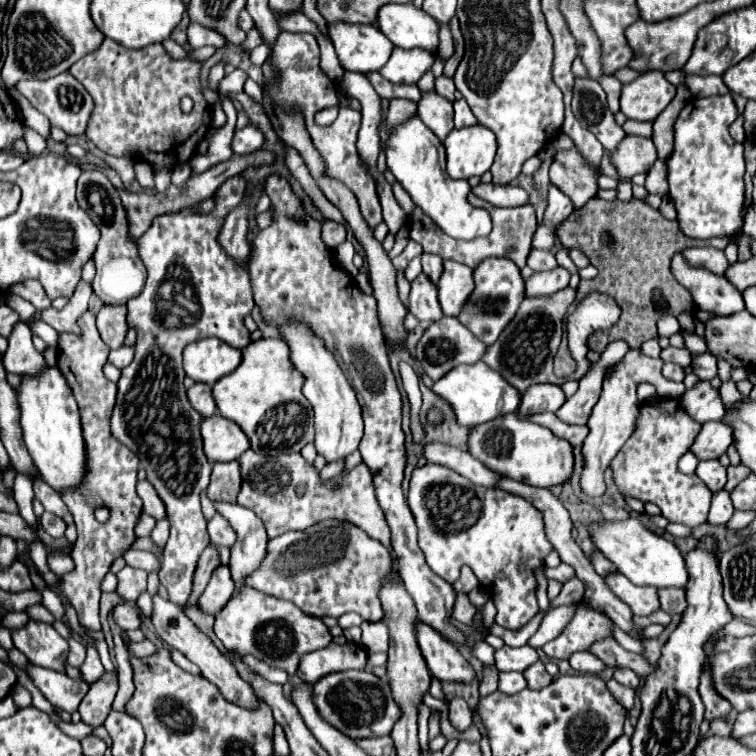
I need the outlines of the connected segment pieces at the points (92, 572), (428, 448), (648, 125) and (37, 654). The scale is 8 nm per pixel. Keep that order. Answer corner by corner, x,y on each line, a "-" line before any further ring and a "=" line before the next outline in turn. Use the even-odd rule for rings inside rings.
86,312
78,320
82,334
60,334
58,340
58,368
64,374
68,386
74,392
76,402
80,404
82,430
88,448
88,476
84,484
72,492
64,492
64,504
74,516
74,524
78,528
78,540
72,546
74,570
60,576
58,586
46,584
52,592
62,592
78,612
78,620
82,626
90,630
100,630
98,620
98,600
100,600
100,582
104,574
110,570
114,558
122,556
126,548
134,542
134,526
142,512
142,500
136,494
136,472
138,460
136,454
118,442
110,434
110,416
116,400
116,384
106,380
102,368
108,360
110,348
102,342
94,312
-
98,506
106,506
110,510
110,520
106,524
96,522
94,510
=
426,442
422,446
422,454
428,462
452,468
454,472
458,472
458,474
466,476
468,480
472,480
480,486
486,486
486,488
490,488
492,480
496,480
496,476
500,476
500,474
488,470
484,464
480,464
470,452
464,452
456,446
448,446
442,442
=
626,120
626,124
622,124
624,132
630,136
652,136
652,122
638,122
638,120
=
28,620
20,630
12,630
12,642
32,664
64,672
68,644
50,624

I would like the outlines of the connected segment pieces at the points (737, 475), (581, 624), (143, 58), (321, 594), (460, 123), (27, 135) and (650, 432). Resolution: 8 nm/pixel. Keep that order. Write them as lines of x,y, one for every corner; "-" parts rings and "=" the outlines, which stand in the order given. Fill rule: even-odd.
740,464
740,466
730,466
730,468
728,468
728,482
726,482
724,488
726,488
728,492
732,492
732,488
734,488
736,484
740,484
748,474
750,474
750,468
744,468
742,464
=
578,604
578,610
572,622
564,628
564,632
548,642
542,650
552,660
568,660
574,652
586,650
592,642
602,640
604,636
612,636
610,628
614,624
600,612
588,608
588,604
=
106,38
96,52
80,58
70,68
70,74
84,84
84,88
90,92
96,104
86,136
106,154
128,156
132,160
140,160
148,164
152,174
156,174
158,170
166,170
166,168
172,170
174,166
188,162
198,152
196,150
198,144
202,142
202,138
212,126
212,108
202,96
200,70
202,70
200,62
170,58
166,50
162,48
162,44
152,44
148,48
130,50
-
184,96
190,96
194,100
194,108
188,114
182,112
180,108
180,100
=
324,520
304,532
286,532
268,540
262,564
244,578
246,586
294,602
308,616
360,614
366,622
384,618
378,590
392,568
390,552
350,522
=
456,100
454,102
454,124
456,128
464,128
464,126
474,126
478,120
474,118
470,106
466,104
466,100
=
24,128
24,140
28,144
30,154
34,154
34,156
42,154
44,148
46,148
46,140
36,130
32,130
32,128
=
676,398
642,402
632,436
610,462
610,470
620,494
656,504
662,510
662,516
666,516
670,522
690,528
704,524
710,510
712,492
704,488
700,478
686,476
676,468
676,460
688,452
700,428
702,424
692,420

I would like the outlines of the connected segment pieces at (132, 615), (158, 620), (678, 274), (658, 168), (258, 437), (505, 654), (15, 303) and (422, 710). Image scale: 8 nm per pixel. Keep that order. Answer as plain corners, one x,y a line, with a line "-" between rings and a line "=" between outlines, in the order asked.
118,604
112,614
122,630
138,630
142,626
142,616
138,618
138,608
134,604
=
158,594
152,596
152,602
154,602
154,608
152,608
152,624
154,624
154,628
156,628
156,634
158,634
170,648
180,650
188,660
192,660
192,662
200,668
202,676
204,676
206,680
210,680
212,684
218,686
218,690
222,692
222,696
224,696
228,702
232,702
232,704
236,704
236,706
242,706
242,708
258,708
258,706
260,706
260,702
258,702
258,698
254,696
252,688
248,688
248,684
244,684
244,680
240,680
240,676
236,676
236,672
232,672
232,664
228,664
228,660
224,660
224,654
212,644
212,640
210,640
204,632
200,632
200,630
194,626
194,622
182,612
180,606
176,606
176,604
172,604
172,602
164,600
164,598
160,598
=
682,256
672,258
672,274
692,294
698,310
716,316
732,316
744,310
742,294
724,276
716,276
704,268
692,268
684,264
=
656,162
654,164
654,168
648,172
648,178
646,178
644,188
650,194
658,194
658,196
664,196
666,194
668,184
666,184
666,168
664,168
664,162
=
260,338
242,348
242,354
240,368
214,384
218,412
246,432
254,452
266,456
300,452
314,440
314,420
312,406
302,394
304,376
290,362
288,344
280,338
=
528,644
520,648
502,646
500,650
494,652
494,656
496,656
496,668
500,672
524,672
538,660
538,652
=
8,296
6,302
8,302
10,308
14,308
14,310
20,314
20,318
22,318
24,322
28,322
28,320
34,316
34,312
36,312
36,308
34,308
30,302
26,302
24,298
20,298
20,296
=
418,704
418,732
420,732
420,746
424,752
428,752
428,718
430,708
426,704

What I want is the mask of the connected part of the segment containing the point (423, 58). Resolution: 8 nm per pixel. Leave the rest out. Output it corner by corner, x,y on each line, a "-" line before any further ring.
396,48
392,52
392,60
380,70
380,74
394,84
416,84
434,64
434,54
424,52
420,48
412,48
404,52

